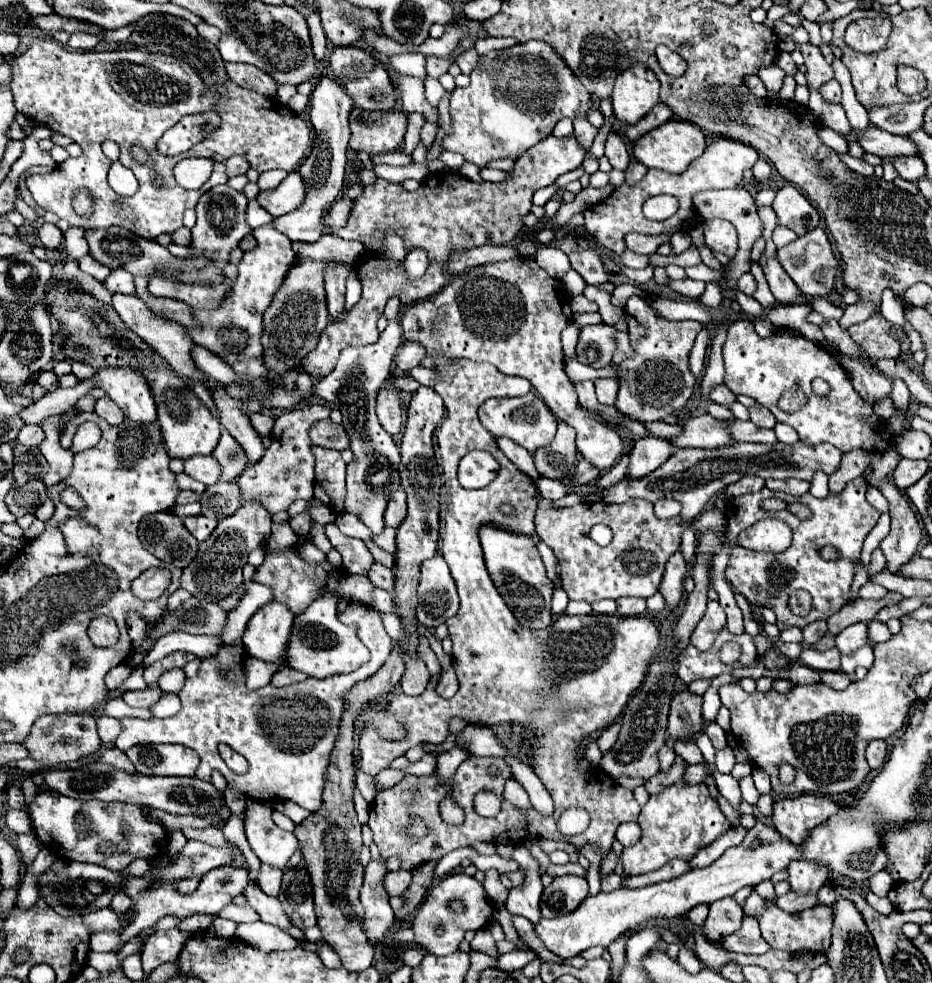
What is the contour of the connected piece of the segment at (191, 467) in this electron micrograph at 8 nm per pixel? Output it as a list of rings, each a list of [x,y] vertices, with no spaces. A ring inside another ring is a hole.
[[[194,456],[184,462],[184,472],[192,476],[194,480],[212,486],[220,480],[222,468],[218,466],[218,460],[214,456]]]

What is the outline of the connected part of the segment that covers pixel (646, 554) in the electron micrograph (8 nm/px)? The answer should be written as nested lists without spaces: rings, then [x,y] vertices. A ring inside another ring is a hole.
[[[542,500],[542,506],[536,514],[536,534],[544,540],[560,560],[562,566],[562,588],[566,590],[570,600],[616,600],[622,596],[638,596],[648,598],[658,592],[658,586],[664,578],[664,566],[668,558],[678,550],[680,536],[686,528],[692,528],[698,536],[702,532],[714,532],[722,538],[720,550],[712,556],[712,588],[718,592],[720,606],[728,616],[726,628],[732,634],[742,634],[742,612],[734,600],[734,592],[726,582],[726,566],[730,562],[730,542],[726,538],[726,518],[718,508],[708,508],[704,514],[686,522],[682,516],[674,516],[668,520],[658,520],[654,514],[652,502],[646,500],[630,500],[624,504],[604,504],[604,502],[584,502],[572,508],[554,508],[550,500]],[[594,524],[606,524],[614,532],[614,540],[602,548],[594,540],[590,540],[590,528]]]

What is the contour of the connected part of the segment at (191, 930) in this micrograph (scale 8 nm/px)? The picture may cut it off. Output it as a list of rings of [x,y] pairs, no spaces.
[[[192,914],[188,918],[180,918],[178,930],[188,932],[188,934],[196,934],[198,930],[206,930],[210,926],[210,920],[212,920],[212,916],[208,916],[208,914]]]

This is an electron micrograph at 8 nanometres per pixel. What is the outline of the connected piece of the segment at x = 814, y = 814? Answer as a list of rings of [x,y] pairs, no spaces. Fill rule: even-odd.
[[[796,796],[796,798],[776,798],[772,806],[772,824],[774,828],[798,844],[812,832],[812,828],[826,824],[830,816],[836,814],[840,806],[824,796]]]

